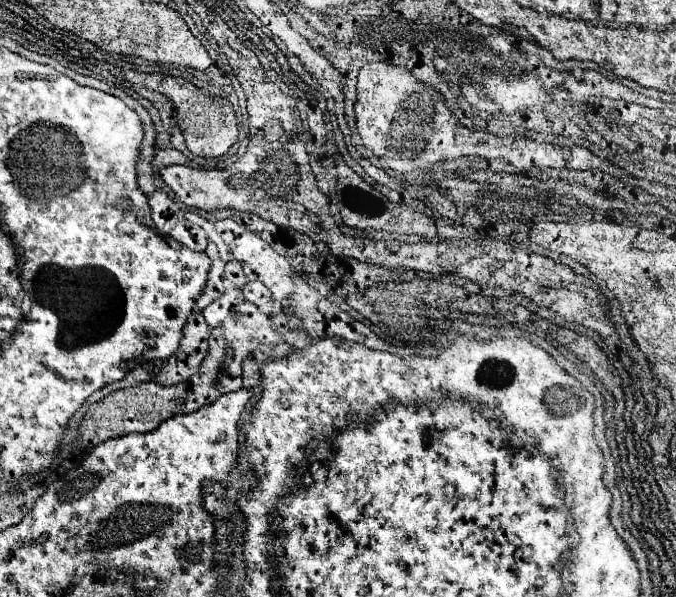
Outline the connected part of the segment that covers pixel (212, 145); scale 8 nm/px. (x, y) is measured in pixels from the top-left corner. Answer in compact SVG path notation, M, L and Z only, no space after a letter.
M169 78L169 80L139 80L133 82L145 88L151 88L159 94L165 94L167 98L171 98L177 106L177 118L179 118L179 128L185 136L185 144L187 148L195 154L195 156L205 156L205 158L215 158L215 156L223 156L225 152L229 152L229 148L237 142L237 116L233 110L233 104L225 98L213 96L203 88L197 88L193 82L185 80L185 78Z

